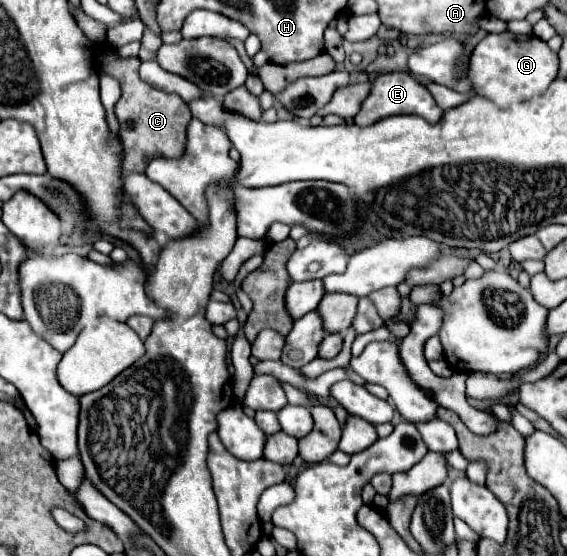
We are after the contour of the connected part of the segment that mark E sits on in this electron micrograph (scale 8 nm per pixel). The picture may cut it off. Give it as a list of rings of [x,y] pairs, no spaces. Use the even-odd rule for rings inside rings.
[[[382,73],[374,79],[372,91],[364,99],[360,113],[354,117],[354,123],[360,127],[366,127],[366,125],[374,125],[386,117],[392,117],[392,115],[420,115],[428,123],[438,123],[438,119],[442,119],[444,111],[436,105],[430,91],[424,85],[416,83],[408,73]]]

